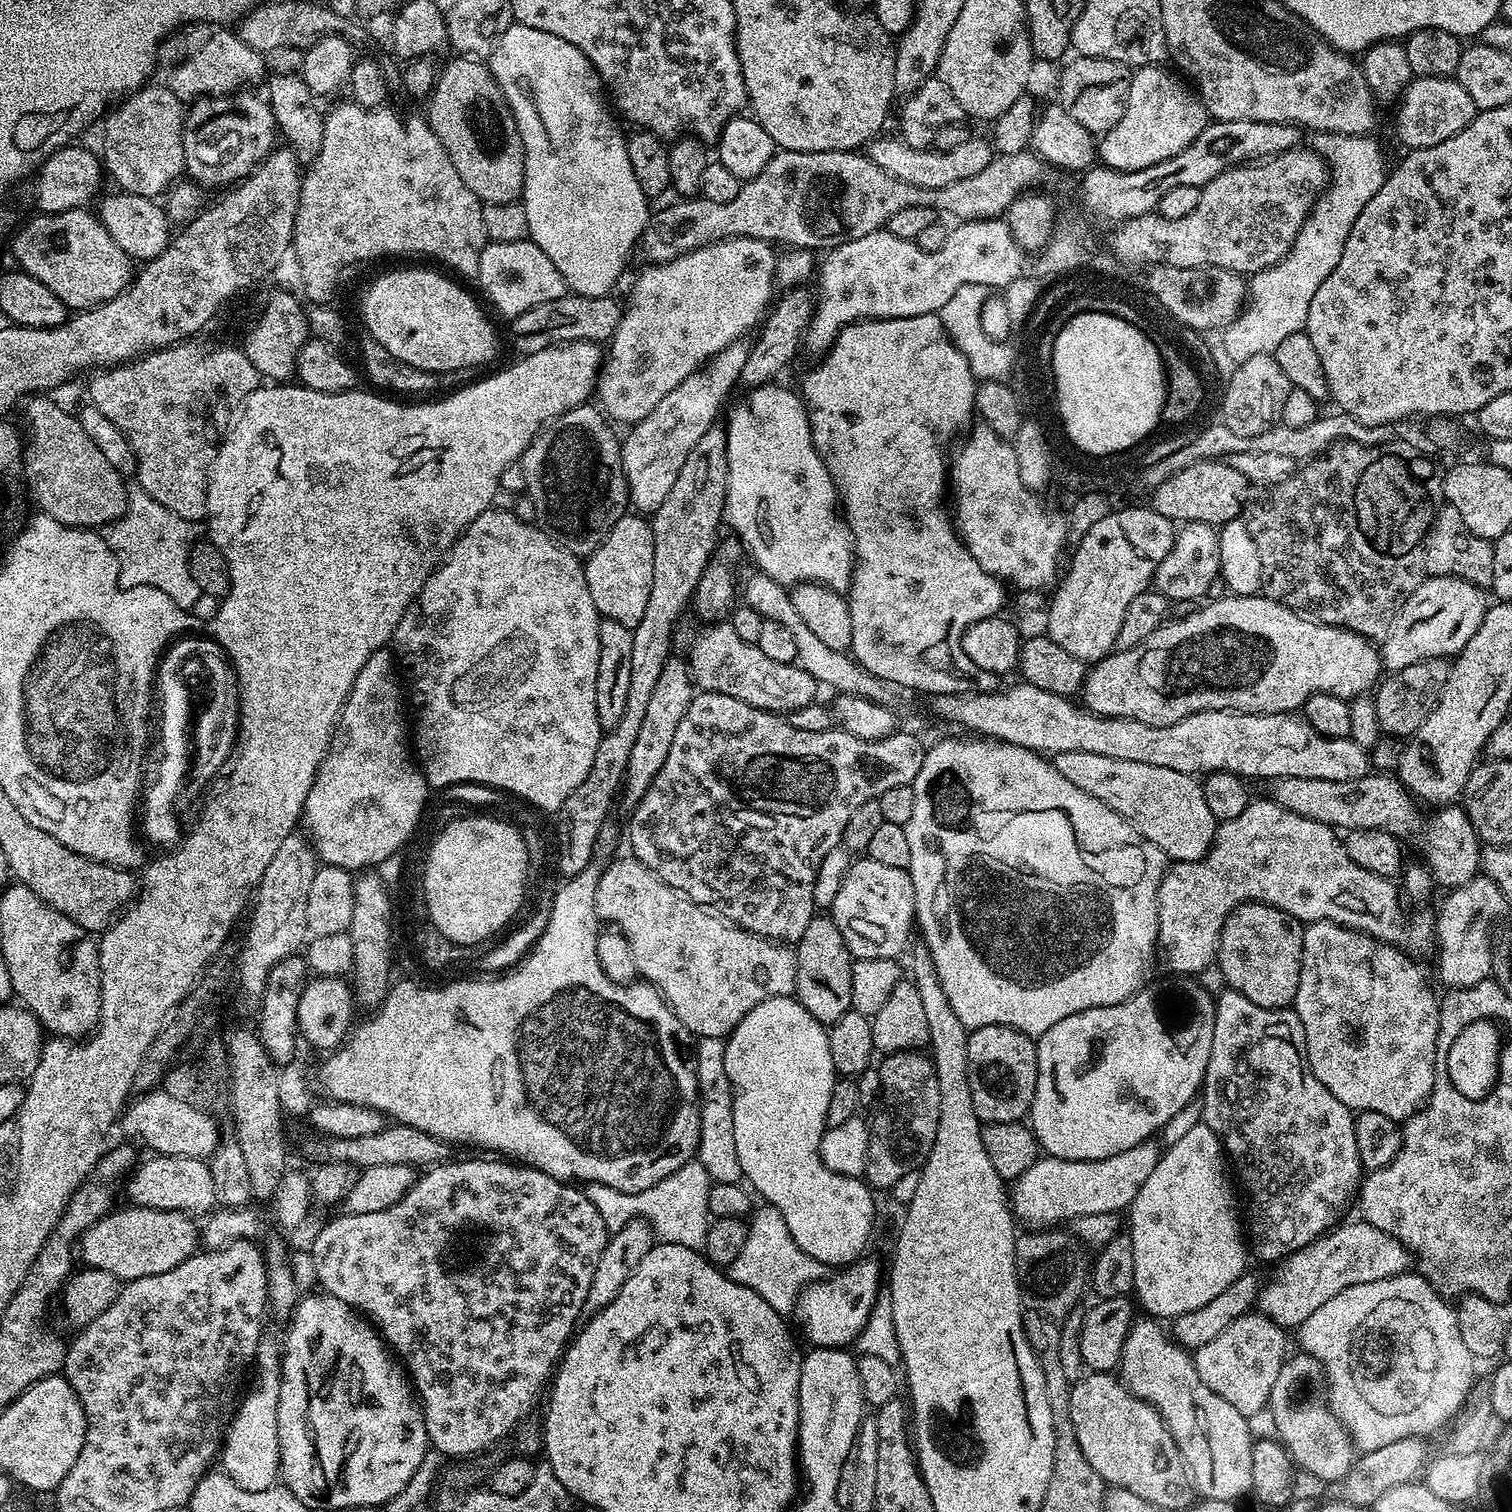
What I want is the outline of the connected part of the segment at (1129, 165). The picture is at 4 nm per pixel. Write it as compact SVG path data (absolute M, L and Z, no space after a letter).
M1145 66L1132 72L1128 107L1113 128L1098 140L1098 160L1103 167L1119 172L1142 170L1166 158L1174 158L1174 154L1186 150L1186 146L1202 134L1210 122L1206 106L1199 95L1176 76L1171 76L1164 66Z

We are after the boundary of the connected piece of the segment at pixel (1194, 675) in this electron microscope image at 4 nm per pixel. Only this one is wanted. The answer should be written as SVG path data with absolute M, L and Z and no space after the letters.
M1227 594L1220 600L1213 600L1205 603L1205 608L1200 608L1197 612L1192 612L1189 616L1184 616L1181 620L1169 619L1160 625L1150 638L1146 638L1138 646L1134 646L1125 652L1113 651L1111 656L1105 660L1095 661L1087 669L1084 677L1082 689L1083 707L1089 712L1099 716L1117 716L1118 718L1130 718L1142 722L1146 726L1170 726L1174 722L1182 722L1182 718L1190 718L1190 714L1199 712L1213 712L1222 710L1223 712L1286 712L1295 713L1303 709L1304 704L1312 697L1314 692L1325 692L1334 694L1338 698L1351 701L1354 696L1363 696L1369 690L1377 687L1382 676L1382 657L1379 647L1373 641L1359 636L1356 632L1351 632L1349 628L1339 628L1333 624L1322 624L1319 620L1309 618L1307 615L1295 612L1293 608L1282 606L1278 602L1271 600L1269 596L1234 596Z

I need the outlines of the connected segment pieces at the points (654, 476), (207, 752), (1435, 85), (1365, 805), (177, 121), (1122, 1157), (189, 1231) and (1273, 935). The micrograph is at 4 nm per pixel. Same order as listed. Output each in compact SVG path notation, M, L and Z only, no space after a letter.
M738 339L726 346L699 372L678 382L678 386L674 386L674 390L670 390L670 394L646 414L646 418L627 429L628 437L623 437L620 453L628 483L628 498L637 513L651 514L662 506L666 494L670 494L670 486L674 486L674 478L678 478L678 470L682 470L682 462L686 462L686 454L690 454L694 442L717 423L720 403L731 394L732 387L740 384L742 365L749 350L749 345L744 343L743 339Z
M179 639L176 646L171 645L163 655L160 664L169 669L170 663L184 668L189 660L198 662L207 672L212 688L212 696L206 706L197 713L192 730L192 772L202 780L212 777L231 757L239 733L239 681L223 648L215 639Z
M1418 76L1408 83L1408 88L1398 101L1400 109L1396 112L1396 136L1405 144L1405 149L1438 146L1446 138L1454 138L1476 117L1477 108L1462 90L1460 83L1446 76Z
M1369 774L1346 782L1279 776L1267 781L1266 788L1272 801L1286 810L1345 833L1386 830L1404 842L1413 836L1424 855L1423 863L1432 872L1433 881L1439 887L1441 884L1444 890L1462 887L1481 871L1482 842L1463 807L1440 806L1433 811L1436 812L1433 816L1423 816L1421 805L1395 775Z
M148 84L125 97L105 117L104 146L100 149L102 164L107 175L118 184L121 191L140 197L157 199L183 175L184 172L184 118L186 106L165 85Z
M1155 1139L1101 1160L1059 1160L1045 1155L1011 1185L1012 1211L1028 1226L1054 1226L1058 1220L1071 1222L1106 1212L1123 1213L1123 1208L1125 1211L1132 1205L1138 1190L1142 1190L1142 1182L1150 1178L1161 1155L1161 1145Z
M133 1204L127 1207L109 1212L80 1237L78 1254L87 1267L112 1272L127 1282L165 1273L195 1255L200 1230L193 1217L180 1211L160 1211Z
M1240 904L1226 918L1220 931L1220 945L1215 963L1224 976L1224 983L1231 991L1242 994L1254 1006L1287 1008L1298 994L1298 978L1302 970L1302 942L1305 925L1298 918L1286 914L1269 904Z

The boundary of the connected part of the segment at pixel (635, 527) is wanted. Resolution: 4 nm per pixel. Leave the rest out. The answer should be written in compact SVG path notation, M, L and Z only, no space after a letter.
M626 514L614 522L610 534L593 550L592 555L583 561L586 586L590 586L590 598L605 620L622 622L622 626L634 629L642 622L646 602L650 598L650 585L654 582L654 534L651 523L643 515Z

